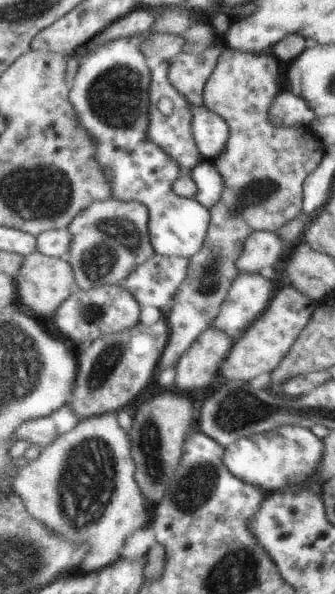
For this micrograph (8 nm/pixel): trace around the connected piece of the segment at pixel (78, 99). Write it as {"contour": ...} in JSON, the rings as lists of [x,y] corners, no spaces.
{"contour":[[[153,32],[105,43],[107,46],[95,46],[97,50],[92,48],[88,56],[82,59],[81,68],[75,80],[71,82],[69,98],[78,112],[80,129],[89,133],[98,144],[96,159],[112,182],[114,192],[111,197],[140,202],[147,206],[150,212],[150,239],[157,253],[166,257],[190,259],[206,244],[211,215],[210,210],[197,199],[182,197],[175,192],[175,181],[181,177],[183,170],[174,158],[149,138],[152,68],[142,53],[142,42],[146,41],[151,33]]]}

